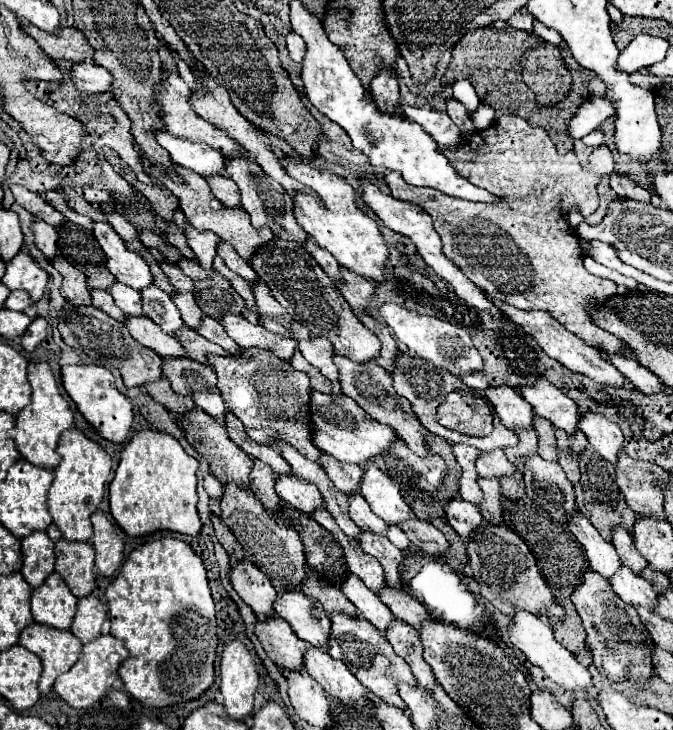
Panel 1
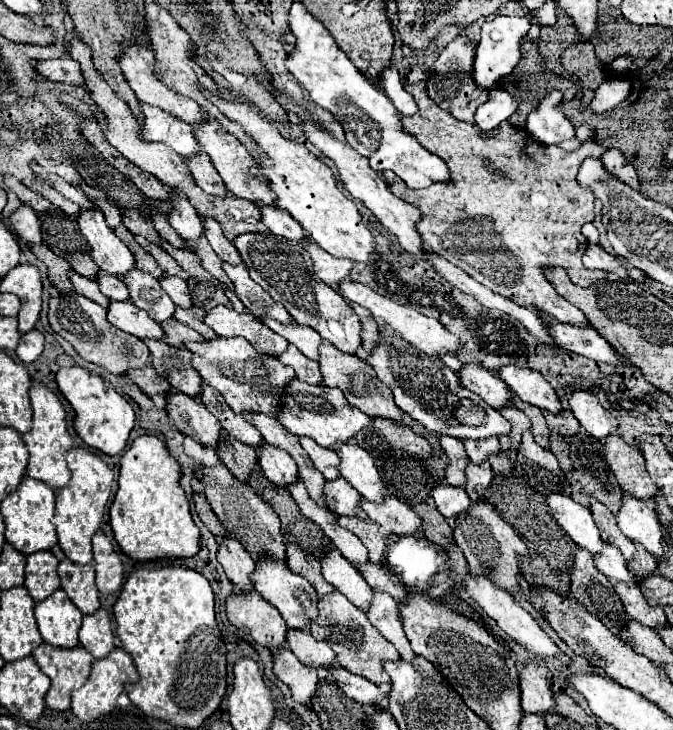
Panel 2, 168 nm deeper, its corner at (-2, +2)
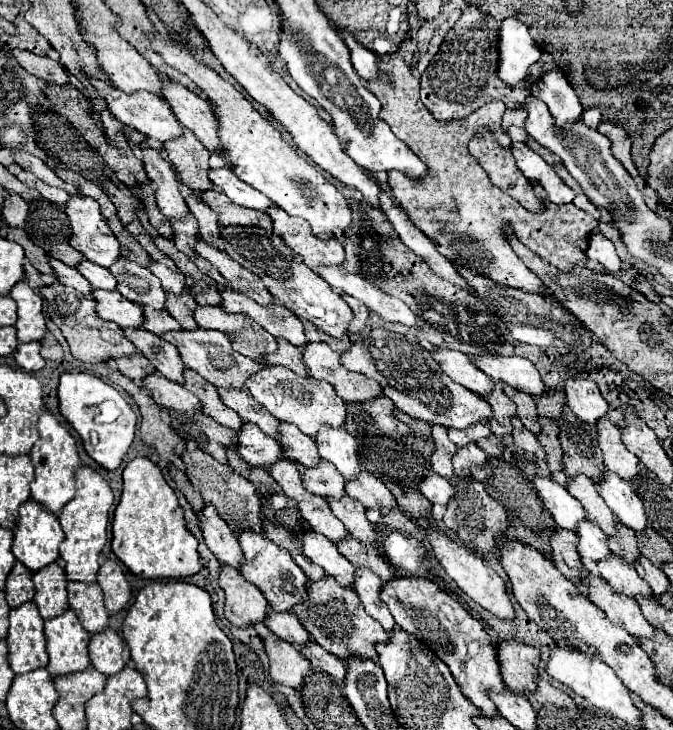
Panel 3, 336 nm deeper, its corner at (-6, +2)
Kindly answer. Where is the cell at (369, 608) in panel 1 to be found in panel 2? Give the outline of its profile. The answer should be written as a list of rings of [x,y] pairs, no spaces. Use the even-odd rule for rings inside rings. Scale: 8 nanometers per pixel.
[[[330,550],[326,558],[322,558],[322,574],[326,582],[330,582],[338,592],[342,592],[354,606],[364,612],[370,608],[374,590],[366,584],[364,576],[354,568],[338,550]]]

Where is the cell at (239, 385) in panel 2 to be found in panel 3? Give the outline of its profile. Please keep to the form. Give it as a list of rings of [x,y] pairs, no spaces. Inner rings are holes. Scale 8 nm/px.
[[[176,330],[176,332],[166,332],[162,334],[162,338],[170,344],[174,344],[180,352],[182,362],[196,370],[204,380],[212,382],[214,386],[234,386],[234,388],[242,388],[246,378],[250,378],[250,374],[258,372],[264,364],[250,360],[238,352],[232,350],[232,342],[218,330]]]

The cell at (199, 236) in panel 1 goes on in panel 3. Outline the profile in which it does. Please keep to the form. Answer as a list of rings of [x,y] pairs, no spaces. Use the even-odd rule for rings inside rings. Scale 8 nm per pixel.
[[[146,142],[140,144],[142,150],[142,164],[148,174],[148,178],[156,184],[156,204],[162,210],[166,218],[182,218],[182,214],[188,214],[184,196],[180,192],[180,182],[172,170],[172,166]]]

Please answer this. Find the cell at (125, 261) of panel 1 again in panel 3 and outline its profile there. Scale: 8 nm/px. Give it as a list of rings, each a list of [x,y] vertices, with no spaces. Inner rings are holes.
[[[70,196],[64,206],[72,230],[70,246],[82,252],[86,260],[110,268],[120,256],[120,242],[102,218],[94,198]]]

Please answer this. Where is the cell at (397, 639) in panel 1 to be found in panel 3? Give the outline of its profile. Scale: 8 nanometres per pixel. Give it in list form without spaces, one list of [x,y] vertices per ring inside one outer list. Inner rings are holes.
[[[358,566],[356,568],[356,574],[354,574],[354,590],[358,592],[358,596],[360,596],[366,612],[372,618],[376,618],[386,632],[390,632],[396,622],[394,622],[388,606],[380,600],[380,586],[382,586],[382,580],[372,570],[368,570],[364,566]]]

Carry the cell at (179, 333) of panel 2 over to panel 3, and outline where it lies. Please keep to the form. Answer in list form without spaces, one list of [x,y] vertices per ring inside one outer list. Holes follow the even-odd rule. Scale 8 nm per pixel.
[[[142,306],[144,308],[144,322],[142,328],[152,332],[152,334],[162,334],[168,330],[180,330],[178,322],[174,318],[170,318],[170,314],[166,310],[154,310],[150,306]]]

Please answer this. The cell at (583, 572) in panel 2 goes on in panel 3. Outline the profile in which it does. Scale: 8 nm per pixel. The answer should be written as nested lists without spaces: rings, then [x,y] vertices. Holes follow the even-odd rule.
[[[556,526],[554,534],[550,536],[550,548],[552,548],[552,562],[554,566],[564,572],[564,576],[568,580],[572,580],[576,586],[578,584],[578,570],[582,570],[582,560],[578,558],[576,546],[574,542],[578,542],[578,538],[574,538],[574,532],[564,530],[560,526]]]

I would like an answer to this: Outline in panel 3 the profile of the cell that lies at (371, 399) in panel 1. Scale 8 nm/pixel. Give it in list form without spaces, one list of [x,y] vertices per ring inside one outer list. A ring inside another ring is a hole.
[[[312,342],[304,346],[302,358],[304,358],[304,364],[310,376],[316,380],[330,382],[334,386],[334,392],[346,402],[348,400],[364,402],[364,400],[370,400],[382,394],[382,388],[378,386],[378,382],[370,380],[364,374],[346,370],[340,364],[340,354],[334,352],[324,342]]]

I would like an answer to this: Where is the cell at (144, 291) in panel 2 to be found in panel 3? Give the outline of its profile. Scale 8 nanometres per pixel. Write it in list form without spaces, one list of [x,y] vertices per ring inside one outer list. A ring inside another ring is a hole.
[[[120,256],[108,270],[112,272],[112,276],[118,282],[116,290],[126,300],[142,304],[142,306],[146,304],[156,310],[164,308],[164,302],[166,302],[164,290],[162,290],[158,278],[154,274],[150,274],[148,268],[138,266],[136,262]]]

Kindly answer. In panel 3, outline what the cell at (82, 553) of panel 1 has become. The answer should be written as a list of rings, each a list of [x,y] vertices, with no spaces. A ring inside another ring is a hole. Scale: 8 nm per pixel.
[[[68,582],[68,602],[88,634],[98,634],[108,626],[110,612],[104,608],[104,594],[96,582]]]

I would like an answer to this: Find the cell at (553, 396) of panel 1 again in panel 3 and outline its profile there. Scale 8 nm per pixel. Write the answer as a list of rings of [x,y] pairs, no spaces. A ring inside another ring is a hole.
[[[474,356],[474,364],[488,374],[492,380],[502,380],[516,390],[532,396],[544,394],[544,384],[540,380],[534,364],[520,356]]]

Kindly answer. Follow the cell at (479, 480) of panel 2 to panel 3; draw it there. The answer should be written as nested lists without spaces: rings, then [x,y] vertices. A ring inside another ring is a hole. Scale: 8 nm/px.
[[[472,442],[464,448],[458,448],[458,452],[452,456],[452,466],[454,466],[454,472],[460,474],[460,476],[470,476],[470,466],[474,464],[484,464],[488,460],[488,456]]]

